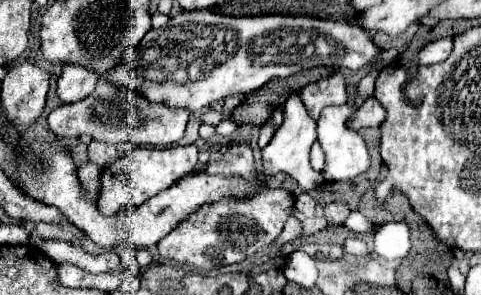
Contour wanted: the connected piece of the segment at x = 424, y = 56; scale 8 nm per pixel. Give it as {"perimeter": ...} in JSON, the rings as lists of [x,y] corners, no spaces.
{"perimeter":[[[450,37],[436,39],[436,41],[428,43],[428,45],[418,53],[418,65],[442,63],[442,61],[448,59],[450,51],[452,51],[452,39],[450,39]]]}

